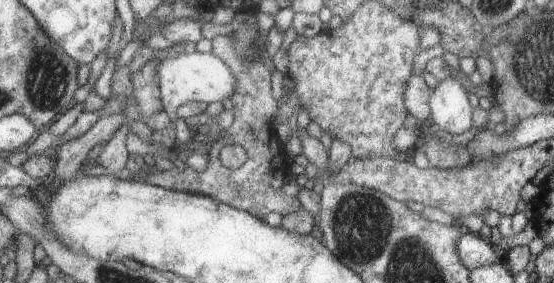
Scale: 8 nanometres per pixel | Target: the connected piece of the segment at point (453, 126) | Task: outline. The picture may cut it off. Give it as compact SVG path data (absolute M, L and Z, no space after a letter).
M451 77L438 82L431 94L429 106L433 129L444 130L454 136L463 134L473 126L473 107L469 103L469 93Z

